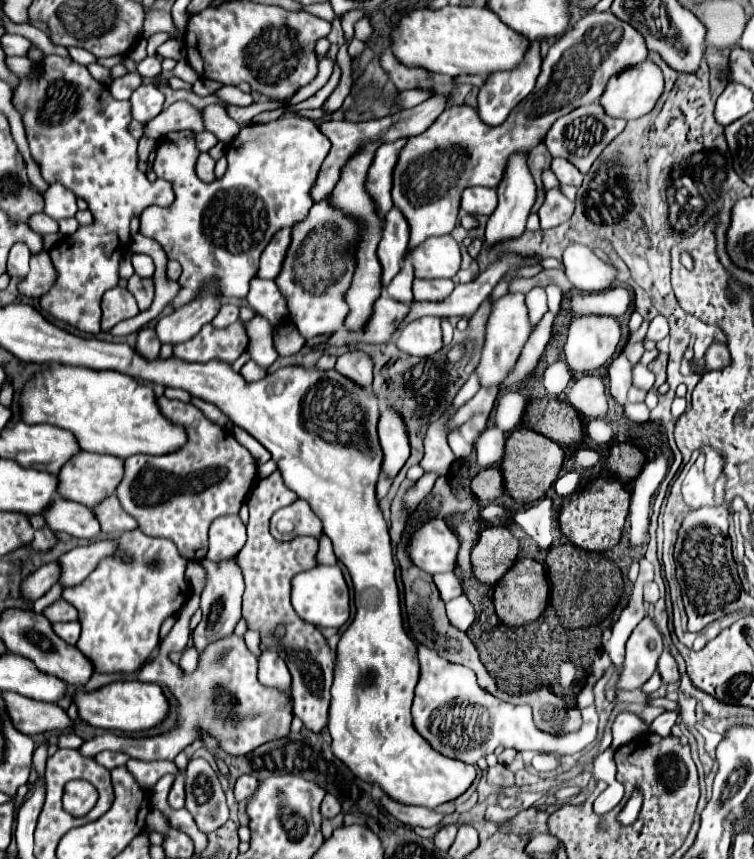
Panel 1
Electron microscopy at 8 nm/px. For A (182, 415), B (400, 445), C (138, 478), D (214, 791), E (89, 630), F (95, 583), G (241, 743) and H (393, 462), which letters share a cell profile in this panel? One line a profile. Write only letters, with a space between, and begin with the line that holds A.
A C
B H
D
E F
G

